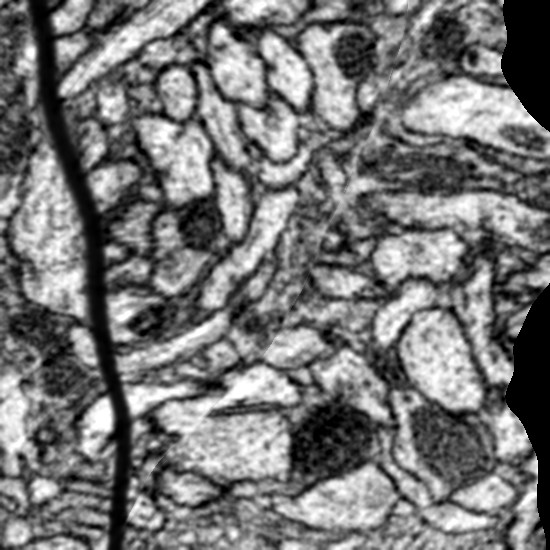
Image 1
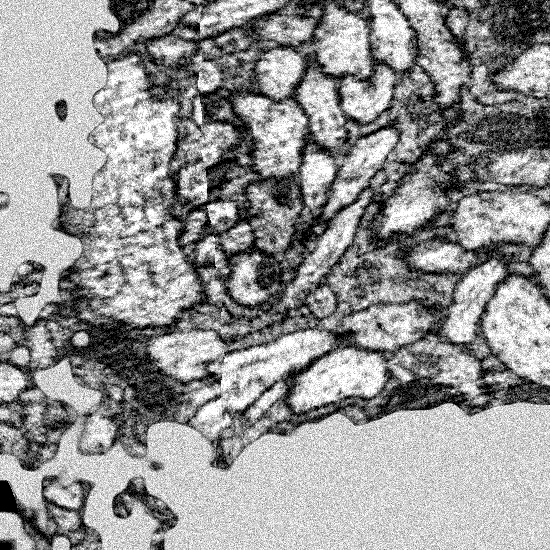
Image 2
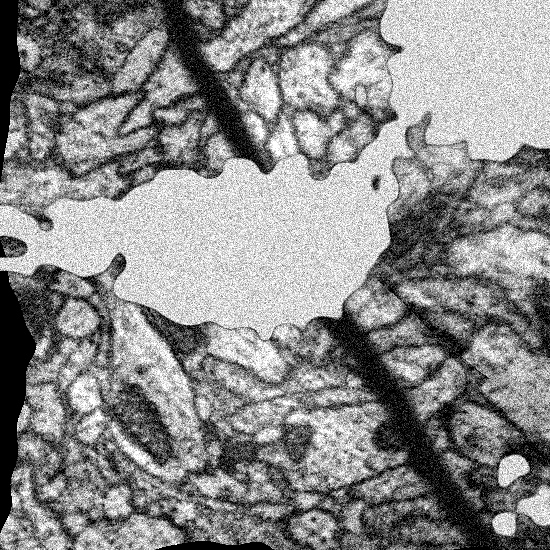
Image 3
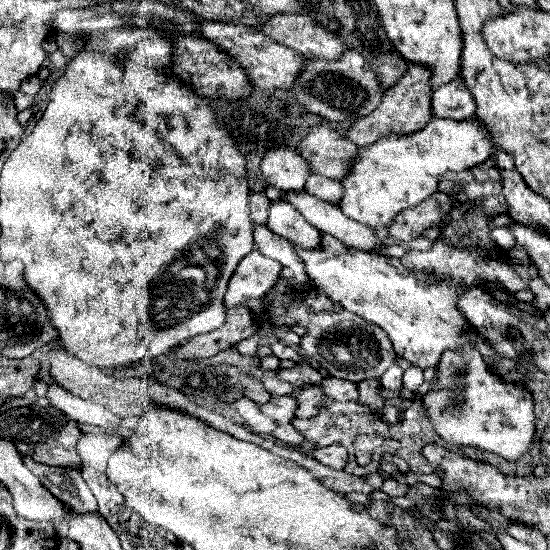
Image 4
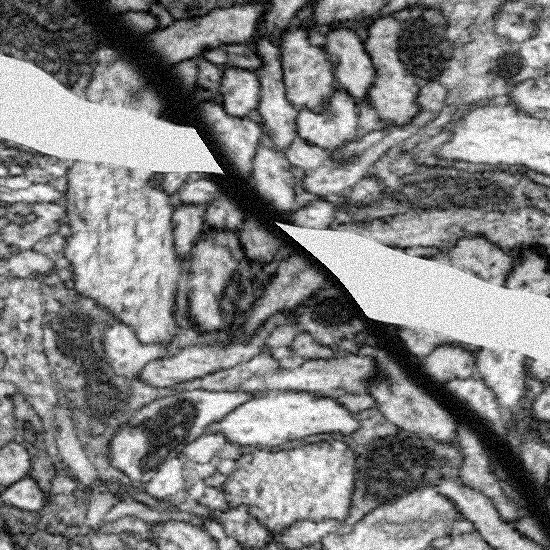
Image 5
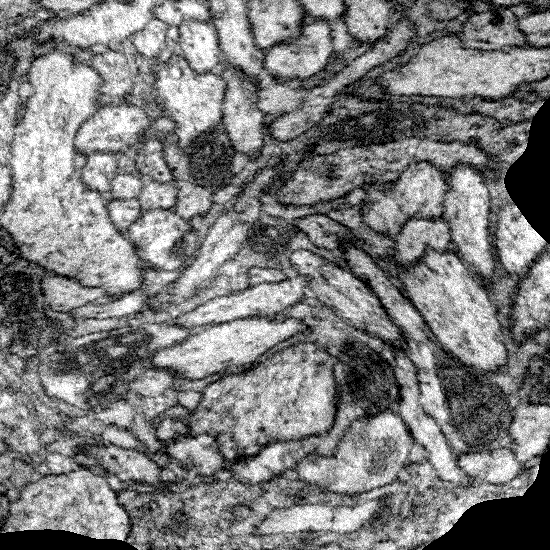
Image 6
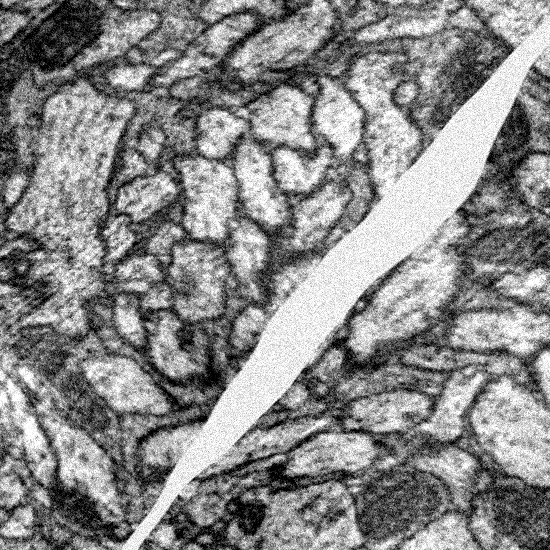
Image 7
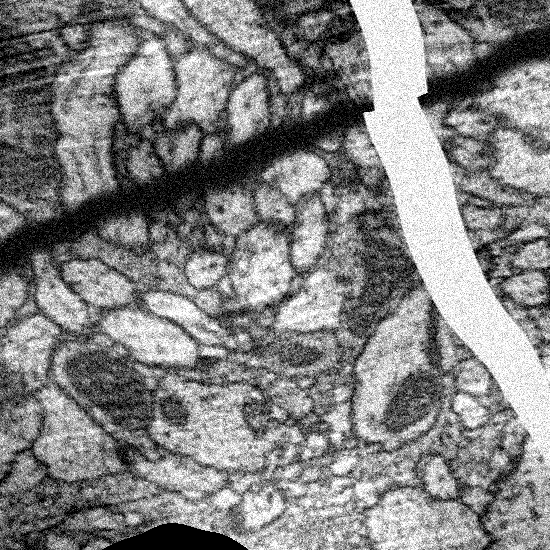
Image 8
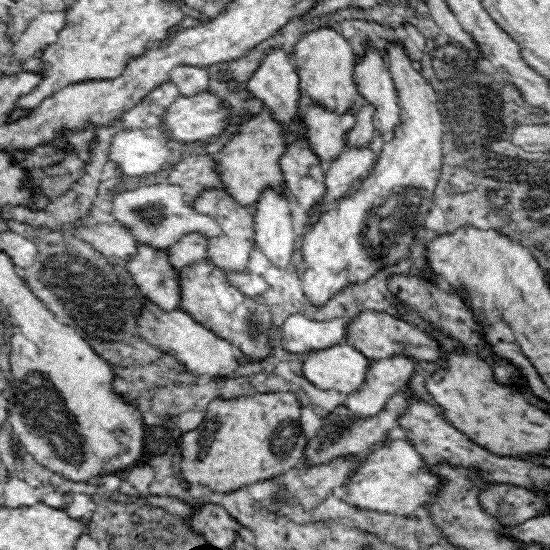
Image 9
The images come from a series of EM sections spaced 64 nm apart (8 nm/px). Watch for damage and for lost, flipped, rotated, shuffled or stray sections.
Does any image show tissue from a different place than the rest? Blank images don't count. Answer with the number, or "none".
4

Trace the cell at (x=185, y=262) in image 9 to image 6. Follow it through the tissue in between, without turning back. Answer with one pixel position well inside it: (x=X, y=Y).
(x=155, y=196)

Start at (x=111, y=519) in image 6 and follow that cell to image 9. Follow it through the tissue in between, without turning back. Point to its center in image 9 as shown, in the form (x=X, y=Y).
(x=20, y=549)

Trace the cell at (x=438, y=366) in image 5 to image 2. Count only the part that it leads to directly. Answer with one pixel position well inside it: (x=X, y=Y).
(x=461, y=327)

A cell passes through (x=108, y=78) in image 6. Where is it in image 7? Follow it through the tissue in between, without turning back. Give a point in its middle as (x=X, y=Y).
(x=132, y=165)

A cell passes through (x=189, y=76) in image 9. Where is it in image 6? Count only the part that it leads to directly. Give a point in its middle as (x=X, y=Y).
(x=147, y=44)

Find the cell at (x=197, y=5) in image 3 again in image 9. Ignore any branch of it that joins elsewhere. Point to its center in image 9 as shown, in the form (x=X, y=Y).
(x=211, y=2)

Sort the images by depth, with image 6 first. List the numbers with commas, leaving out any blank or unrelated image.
6, 5, 1, 2, 7, 8, 3, 9

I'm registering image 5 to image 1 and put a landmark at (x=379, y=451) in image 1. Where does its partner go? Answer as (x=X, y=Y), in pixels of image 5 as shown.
(x=447, y=476)

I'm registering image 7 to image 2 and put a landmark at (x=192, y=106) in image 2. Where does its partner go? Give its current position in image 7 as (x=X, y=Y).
(x=134, y=130)

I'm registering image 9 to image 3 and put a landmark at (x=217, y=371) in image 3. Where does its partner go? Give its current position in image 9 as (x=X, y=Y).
(x=143, y=356)

